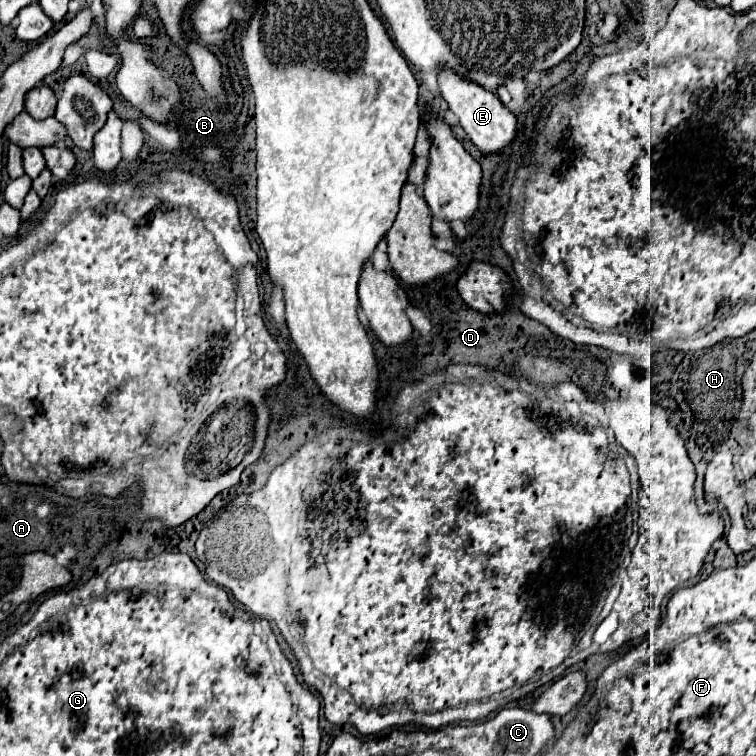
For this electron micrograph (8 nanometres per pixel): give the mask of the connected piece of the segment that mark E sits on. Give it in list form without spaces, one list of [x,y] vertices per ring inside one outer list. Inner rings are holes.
[[[451,68],[439,70],[437,84],[439,84],[443,100],[449,104],[449,110],[459,118],[461,128],[467,132],[467,136],[479,150],[497,152],[513,140],[517,130],[517,118],[501,104],[501,100],[493,92],[481,88],[477,82],[469,78],[457,76],[457,72],[453,72]]]

